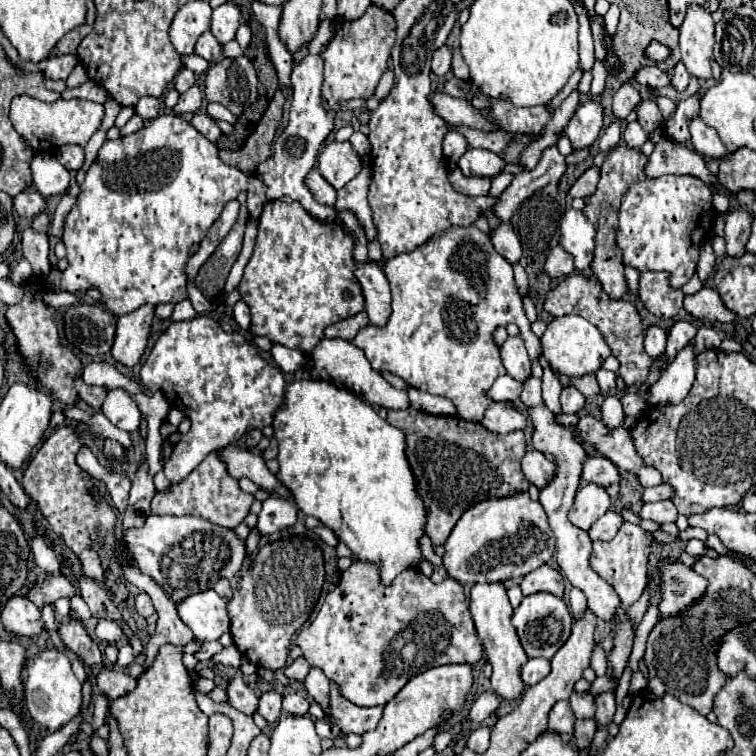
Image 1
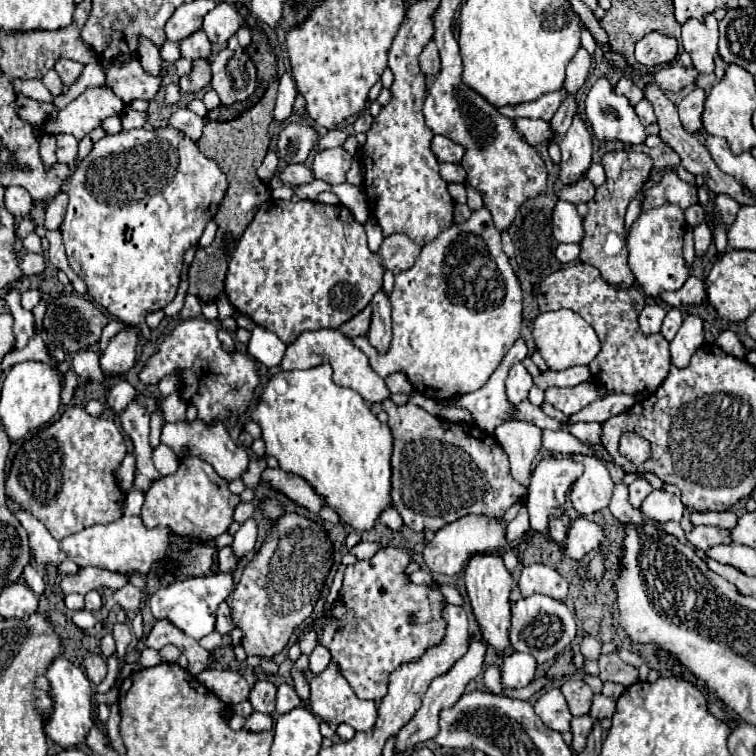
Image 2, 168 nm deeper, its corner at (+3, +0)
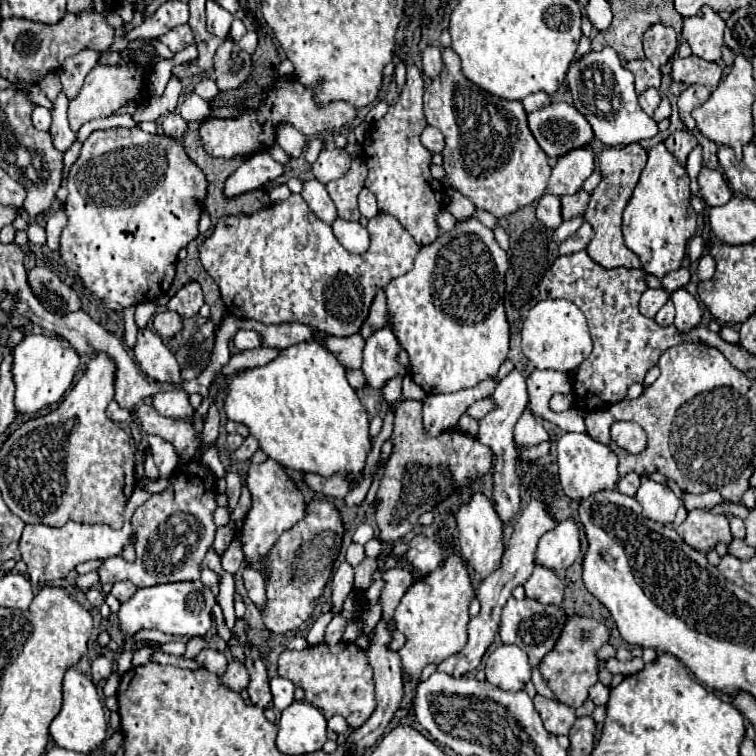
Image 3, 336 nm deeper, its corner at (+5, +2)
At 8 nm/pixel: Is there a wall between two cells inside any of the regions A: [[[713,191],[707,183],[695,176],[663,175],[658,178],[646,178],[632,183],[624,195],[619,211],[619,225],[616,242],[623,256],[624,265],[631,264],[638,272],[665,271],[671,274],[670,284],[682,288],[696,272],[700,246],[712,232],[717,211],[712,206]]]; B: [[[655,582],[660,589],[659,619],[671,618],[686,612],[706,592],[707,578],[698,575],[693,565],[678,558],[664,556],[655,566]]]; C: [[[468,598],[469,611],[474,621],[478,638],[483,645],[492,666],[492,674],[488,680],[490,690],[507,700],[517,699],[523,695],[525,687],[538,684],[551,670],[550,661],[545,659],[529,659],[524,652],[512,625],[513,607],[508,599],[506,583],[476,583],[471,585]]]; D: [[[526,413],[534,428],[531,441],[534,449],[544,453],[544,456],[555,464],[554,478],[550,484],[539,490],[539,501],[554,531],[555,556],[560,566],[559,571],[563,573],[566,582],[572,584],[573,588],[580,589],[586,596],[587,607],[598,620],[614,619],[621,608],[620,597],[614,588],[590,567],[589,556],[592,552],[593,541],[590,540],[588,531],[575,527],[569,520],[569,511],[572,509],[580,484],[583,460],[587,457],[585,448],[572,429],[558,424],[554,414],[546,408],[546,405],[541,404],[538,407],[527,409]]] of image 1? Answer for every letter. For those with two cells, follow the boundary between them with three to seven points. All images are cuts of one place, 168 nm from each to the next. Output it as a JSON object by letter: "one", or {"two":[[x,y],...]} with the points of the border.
{"A":"one","B":"one","C":{"two":[[529,659],[519,669],[519,676],[525,686]]},"D":"one"}

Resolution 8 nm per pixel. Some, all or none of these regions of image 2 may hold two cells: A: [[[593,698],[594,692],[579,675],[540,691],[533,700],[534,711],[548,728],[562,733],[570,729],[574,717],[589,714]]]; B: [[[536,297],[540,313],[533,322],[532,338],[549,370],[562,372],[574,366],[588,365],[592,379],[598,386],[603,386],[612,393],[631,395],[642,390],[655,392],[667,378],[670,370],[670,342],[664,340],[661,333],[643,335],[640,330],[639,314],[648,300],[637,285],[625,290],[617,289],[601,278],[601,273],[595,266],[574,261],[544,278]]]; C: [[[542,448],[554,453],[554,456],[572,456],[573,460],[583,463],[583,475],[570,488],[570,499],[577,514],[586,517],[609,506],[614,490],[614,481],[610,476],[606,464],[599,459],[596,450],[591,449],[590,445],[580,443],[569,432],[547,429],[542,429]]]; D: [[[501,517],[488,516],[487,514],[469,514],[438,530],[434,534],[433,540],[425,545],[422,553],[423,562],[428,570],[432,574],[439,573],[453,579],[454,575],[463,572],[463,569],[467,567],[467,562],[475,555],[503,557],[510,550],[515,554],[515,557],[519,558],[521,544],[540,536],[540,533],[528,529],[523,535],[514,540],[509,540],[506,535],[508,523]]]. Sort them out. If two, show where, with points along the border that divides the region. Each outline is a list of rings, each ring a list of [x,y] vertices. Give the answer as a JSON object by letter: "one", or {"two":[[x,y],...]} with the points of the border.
{"A":{"two":[[559,685],[560,692],[568,709],[574,716]]},"B":{"two":[[540,313],[562,308],[571,309],[592,327],[600,342],[600,350],[588,365]]},"C":{"two":[[571,455],[573,453],[581,453],[590,457],[598,457]]},"D":"one"}

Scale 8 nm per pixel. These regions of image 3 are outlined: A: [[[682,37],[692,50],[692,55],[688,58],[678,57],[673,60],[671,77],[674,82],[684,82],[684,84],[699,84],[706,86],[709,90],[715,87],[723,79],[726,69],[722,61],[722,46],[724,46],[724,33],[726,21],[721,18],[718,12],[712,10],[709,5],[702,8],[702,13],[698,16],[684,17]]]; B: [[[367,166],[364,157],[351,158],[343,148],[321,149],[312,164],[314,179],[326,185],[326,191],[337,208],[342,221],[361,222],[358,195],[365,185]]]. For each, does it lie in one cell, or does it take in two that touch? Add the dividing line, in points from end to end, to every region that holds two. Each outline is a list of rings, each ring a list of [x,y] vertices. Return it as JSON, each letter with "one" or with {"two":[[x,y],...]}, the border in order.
{"A":{"two":[[692,55],[706,59],[720,63]]},"B":{"two":[[352,158],[348,169],[340,177],[332,179],[325,184]]}}

